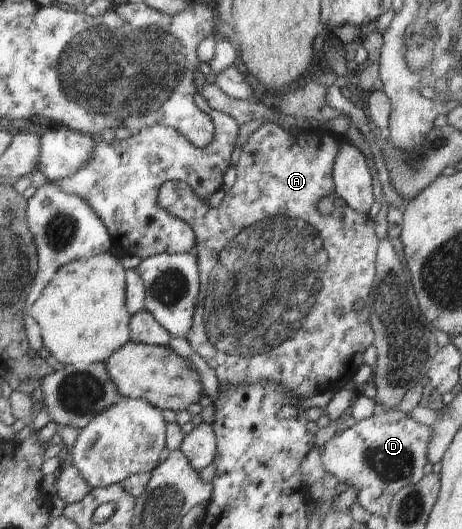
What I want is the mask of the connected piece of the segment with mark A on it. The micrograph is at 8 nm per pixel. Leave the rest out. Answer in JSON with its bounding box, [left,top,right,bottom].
[158,122,379,397]

